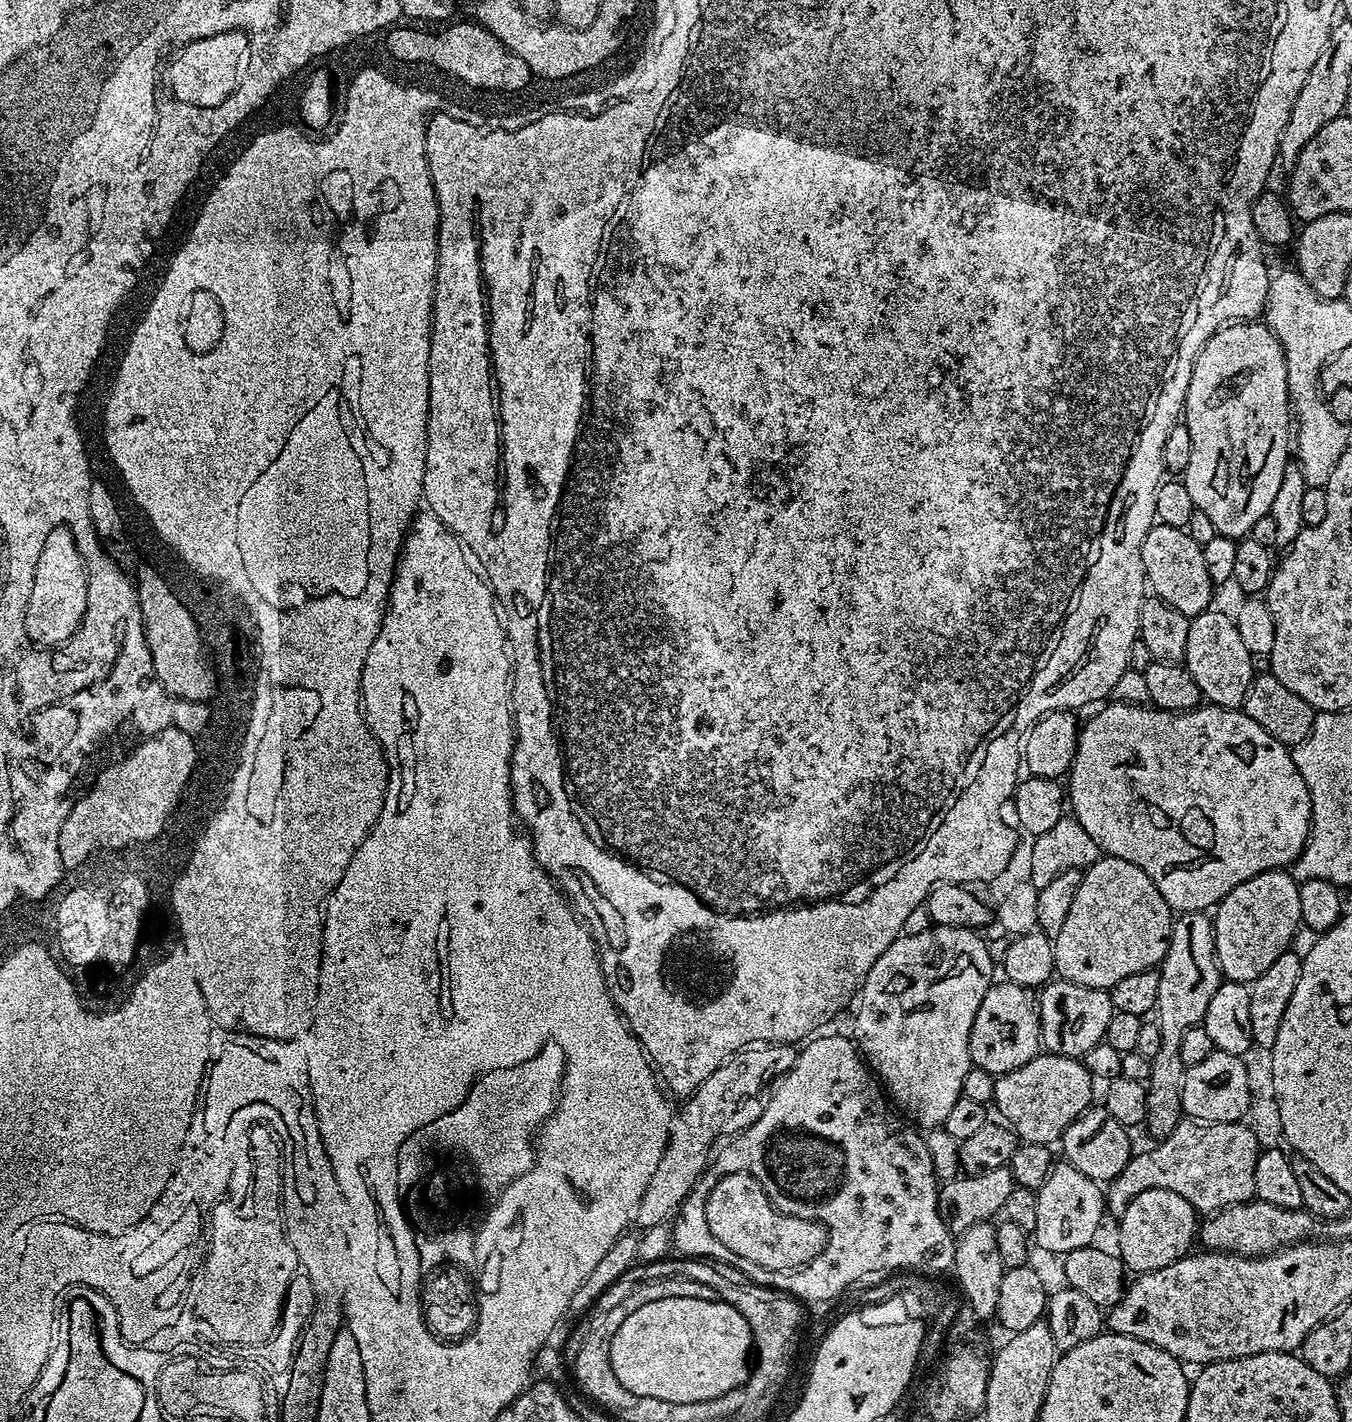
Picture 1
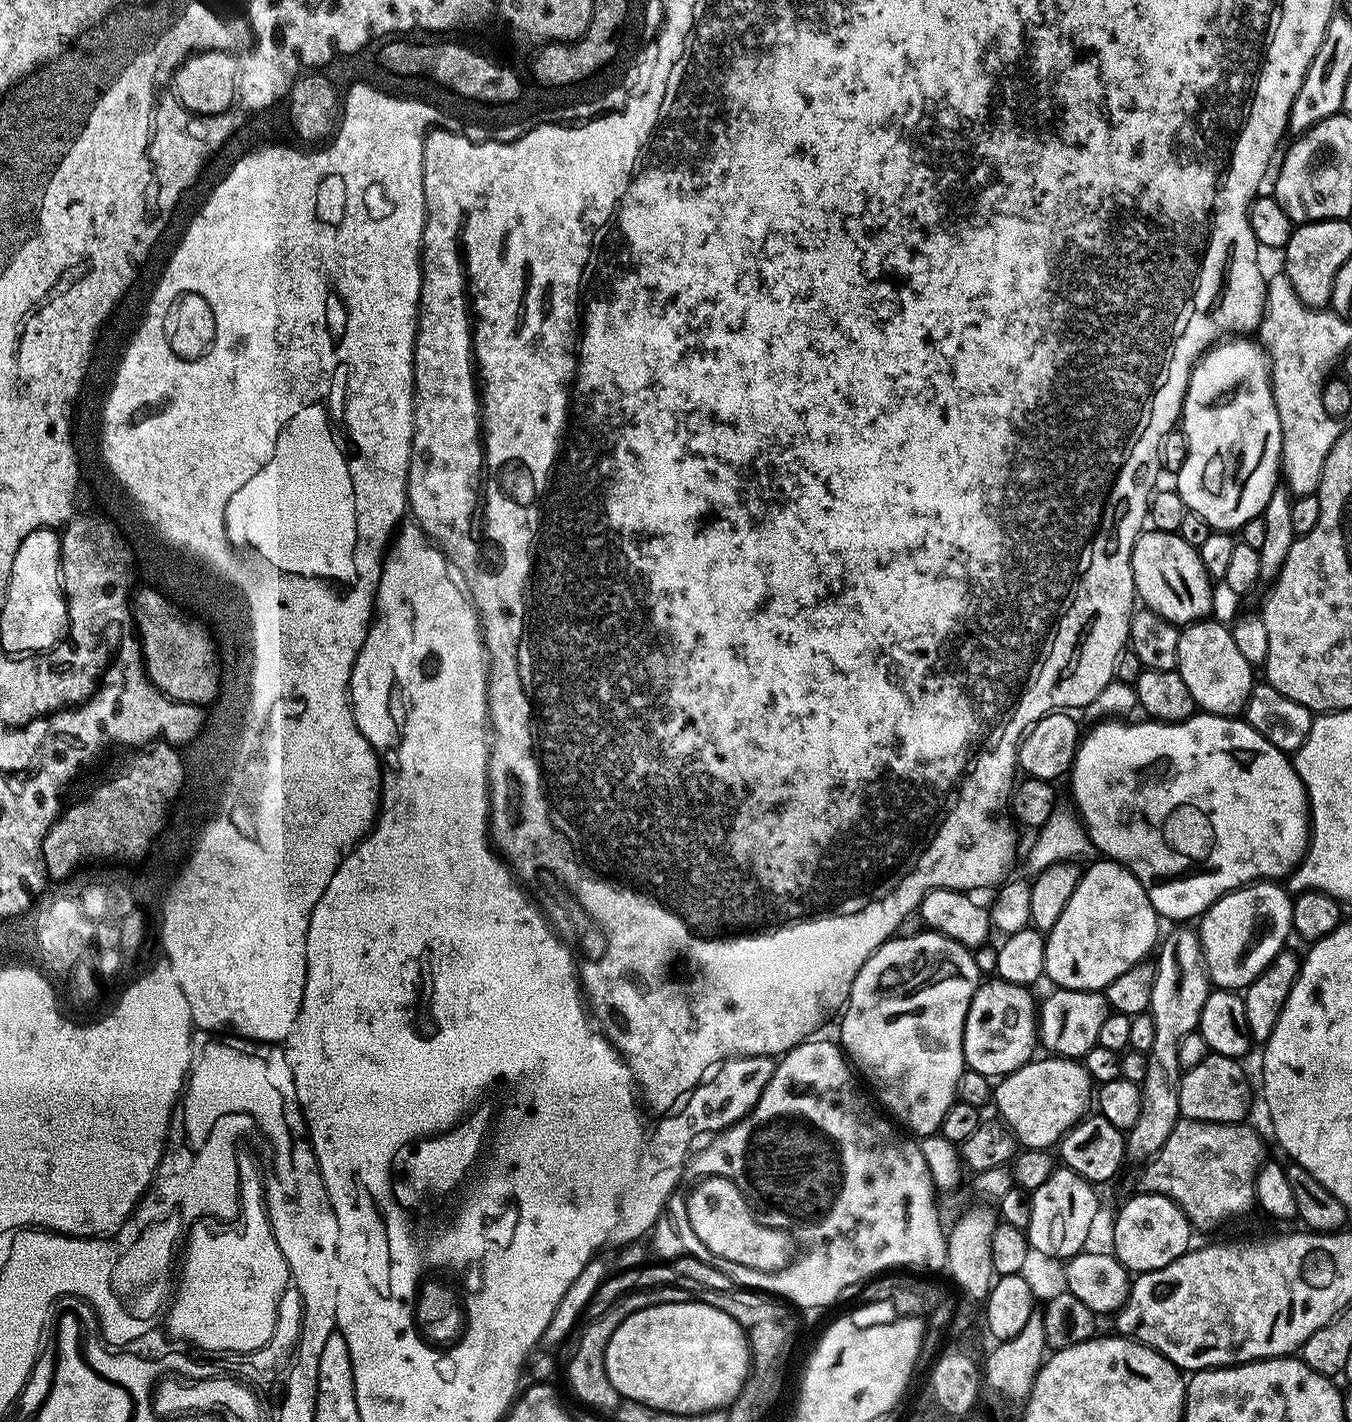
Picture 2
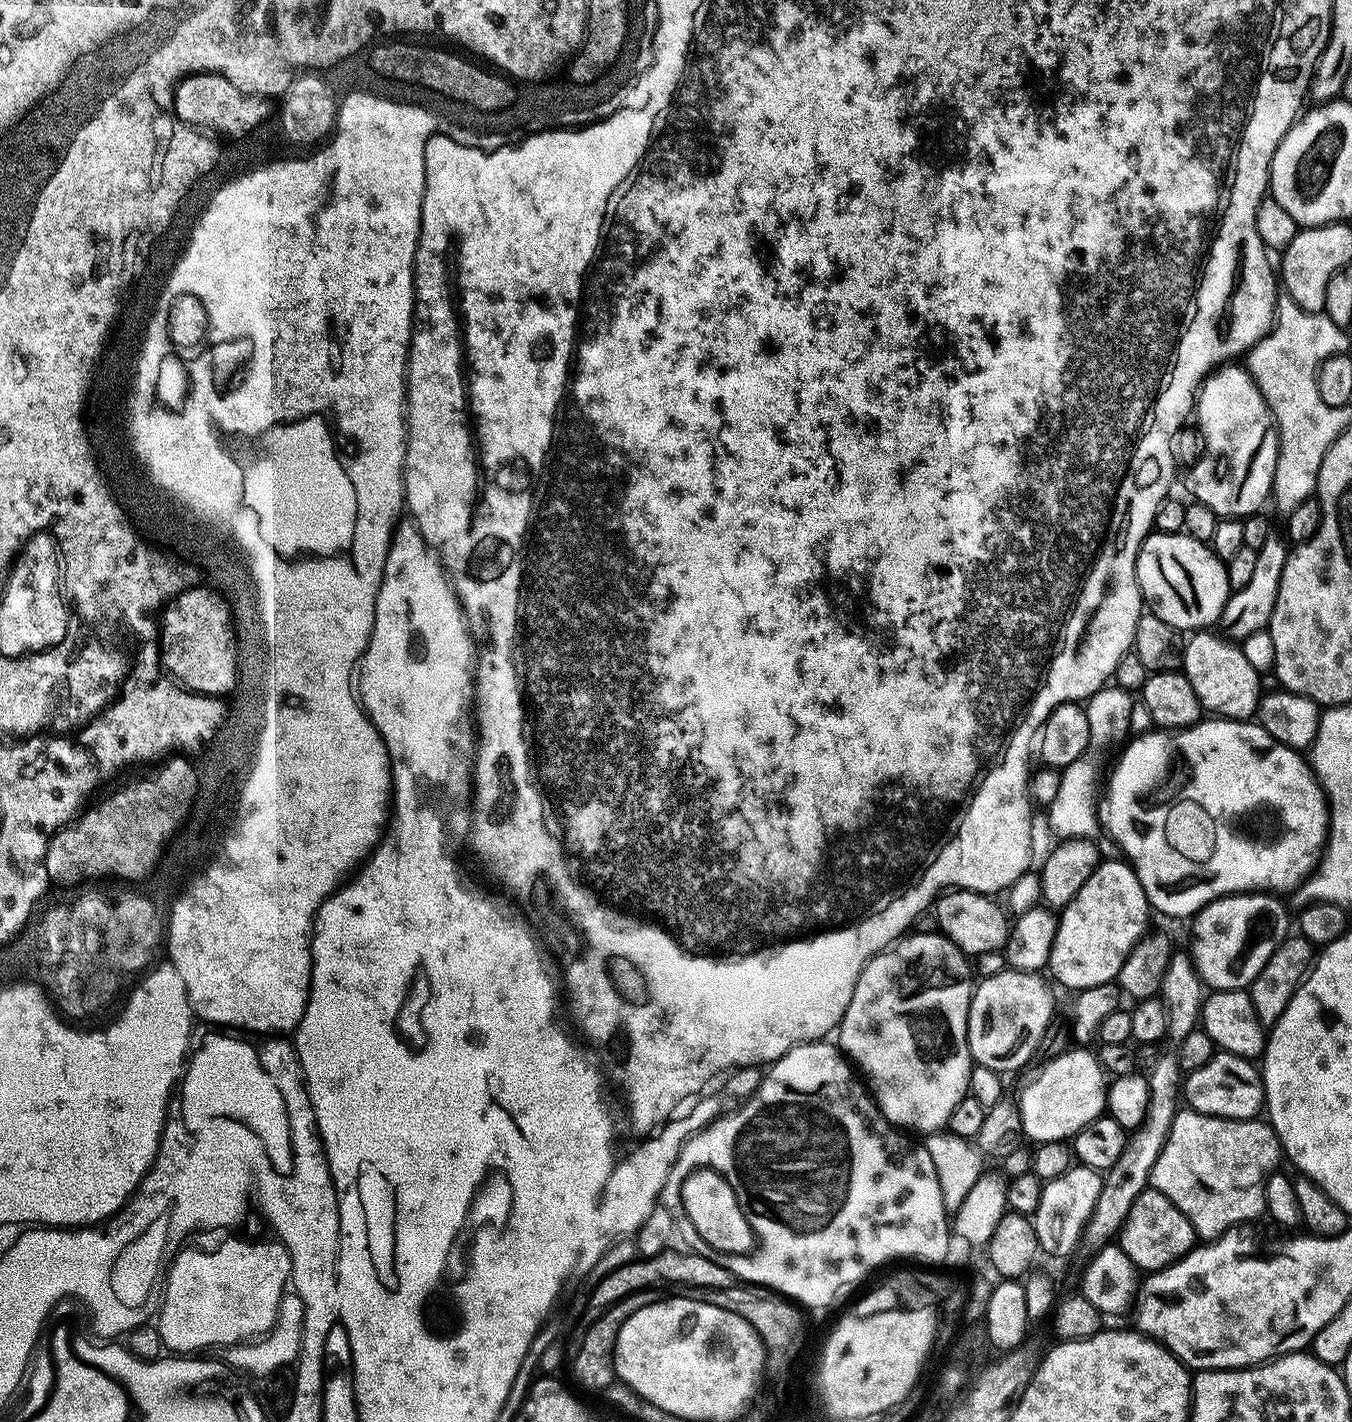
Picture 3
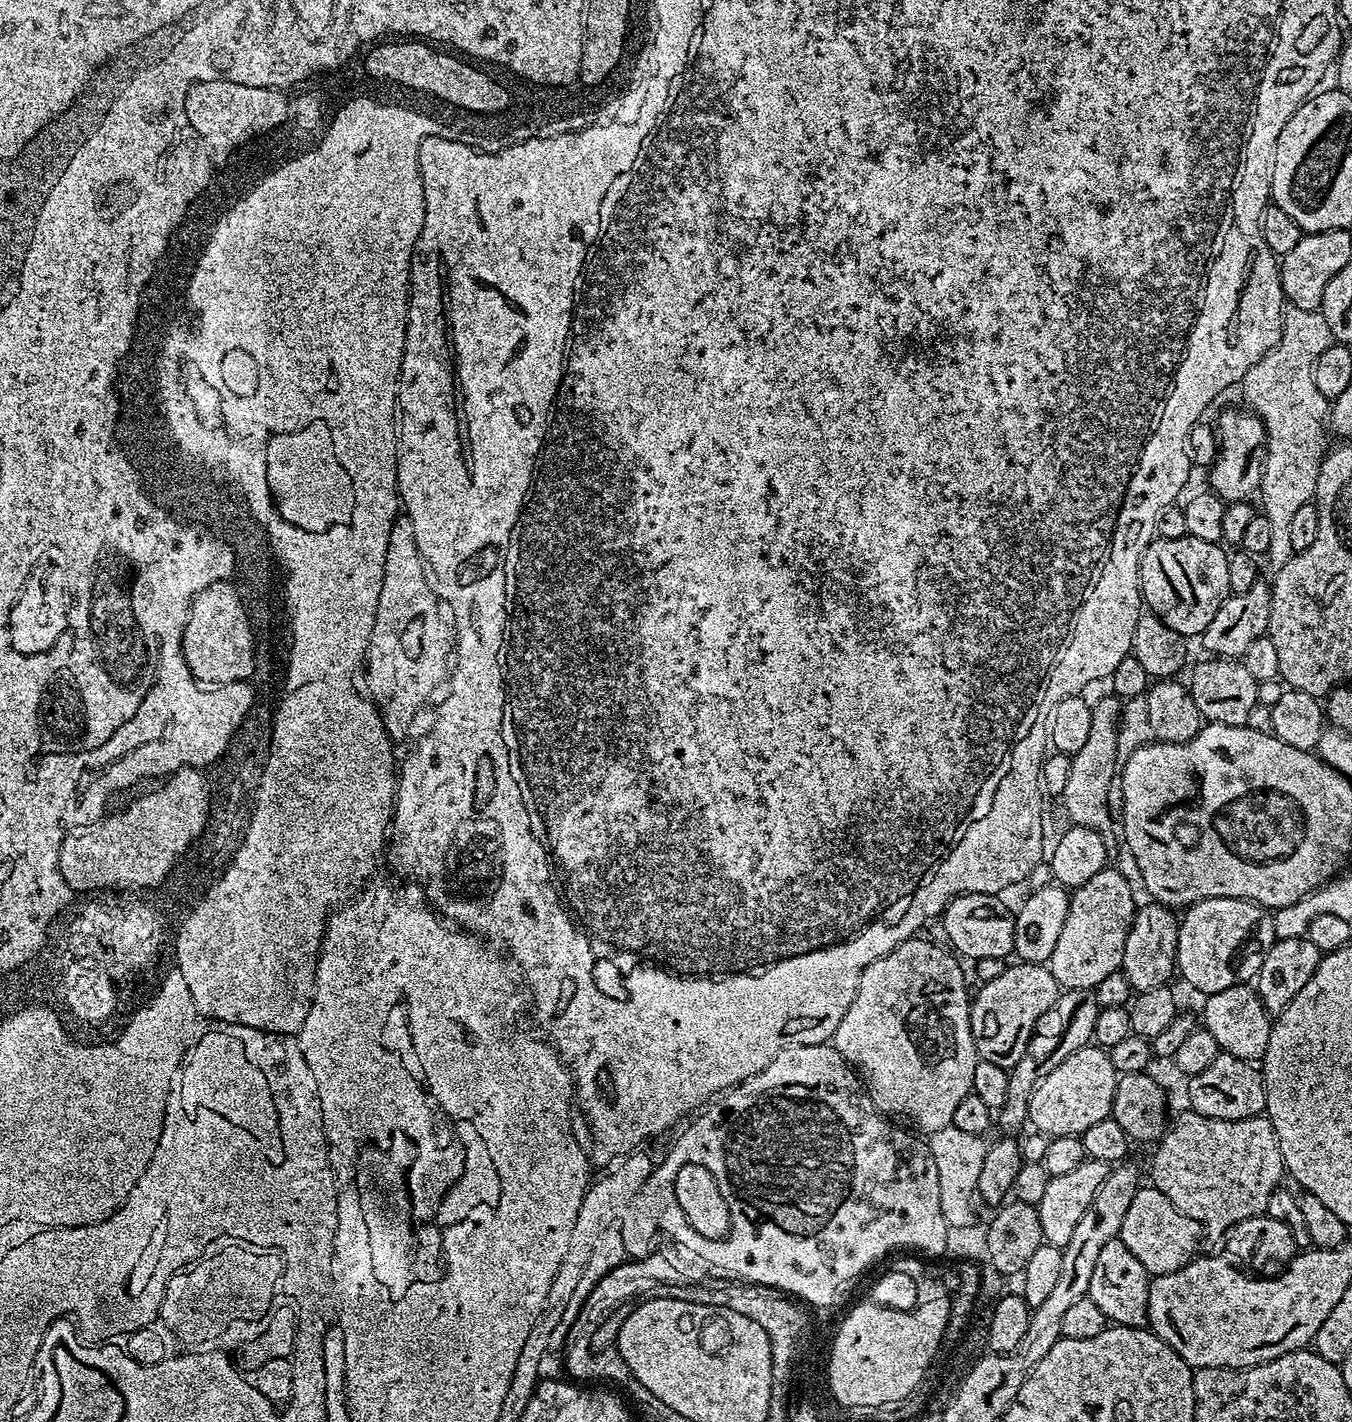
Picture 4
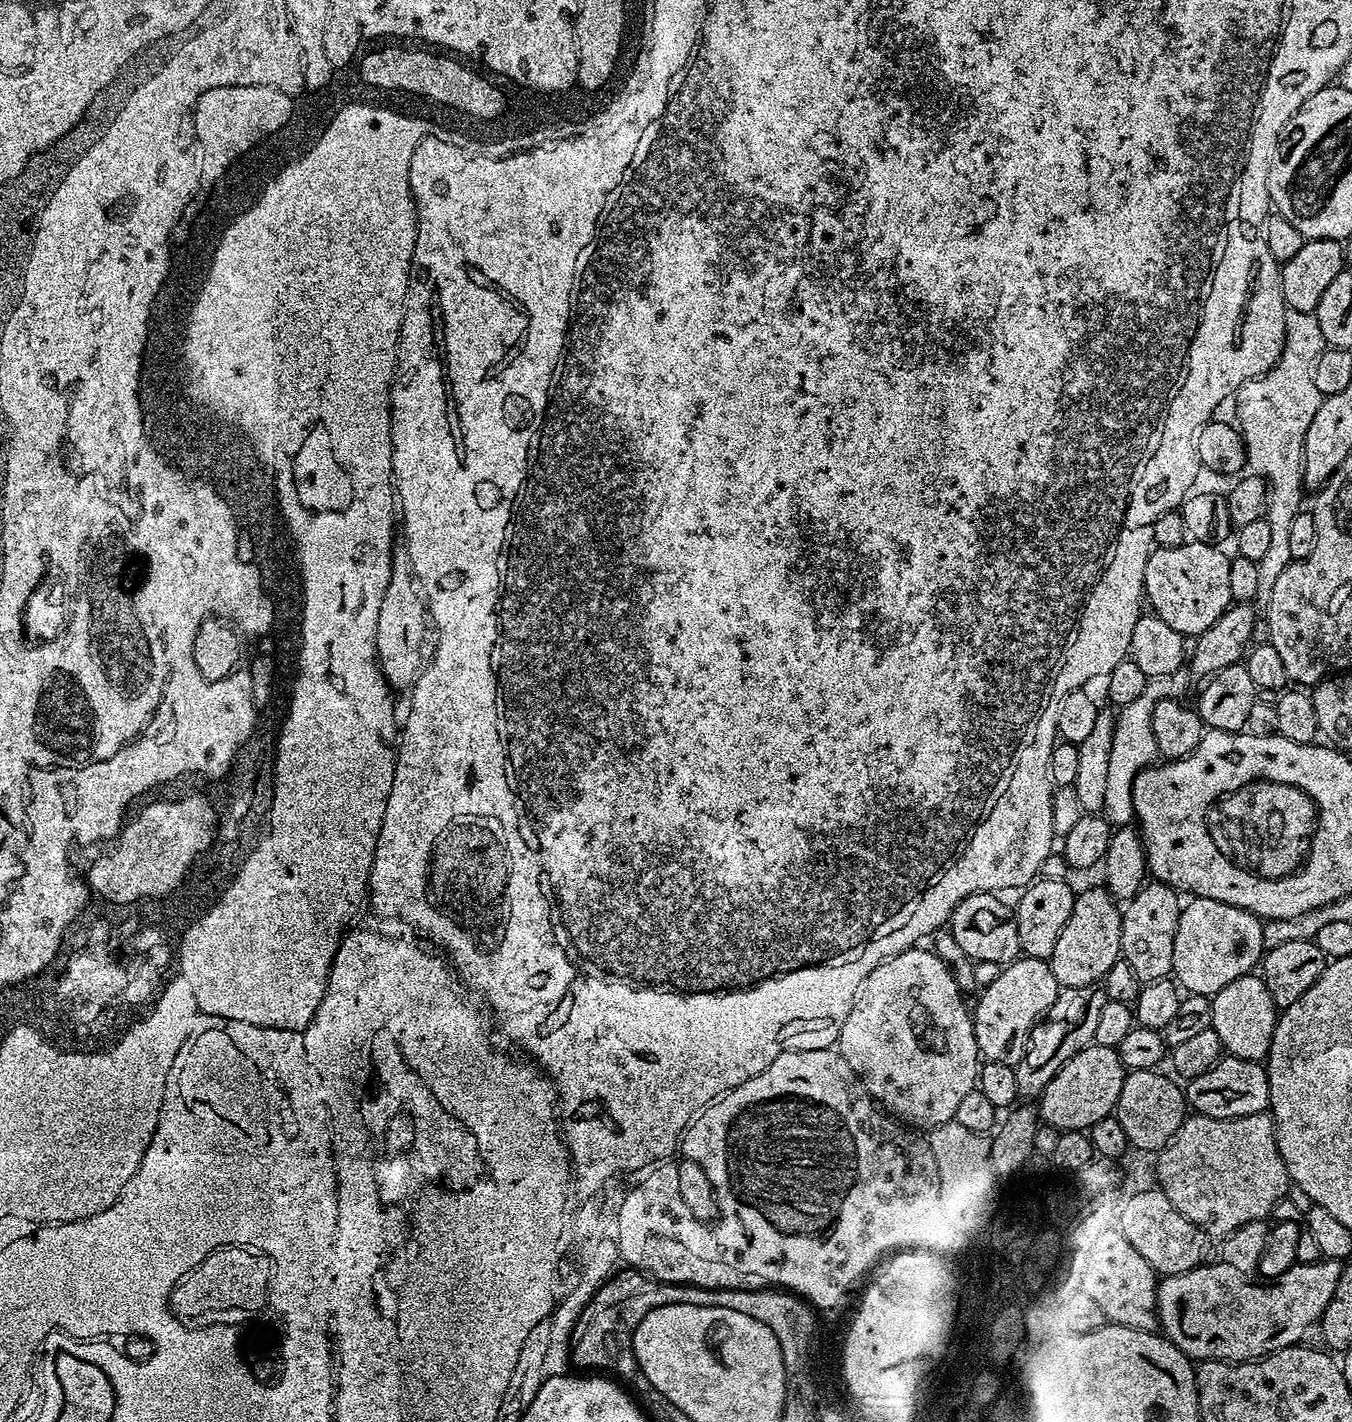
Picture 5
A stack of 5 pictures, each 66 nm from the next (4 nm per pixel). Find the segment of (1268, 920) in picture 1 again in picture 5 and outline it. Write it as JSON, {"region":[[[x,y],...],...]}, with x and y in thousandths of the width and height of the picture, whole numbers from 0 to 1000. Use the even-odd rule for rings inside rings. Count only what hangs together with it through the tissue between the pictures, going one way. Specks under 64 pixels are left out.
{"region":[[[885,630],[879,634],[879,636],[878,634],[874,638],[871,654],[868,657],[868,677],[867,677],[868,688],[876,698],[896,702],[899,700],[901,696],[904,696],[910,691],[913,691],[913,688],[924,686],[928,681],[926,680],[928,678],[930,680],[933,677],[936,669],[935,648],[928,644],[927,641],[905,636],[893,630]]]}

